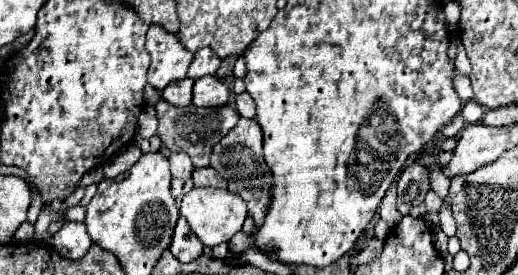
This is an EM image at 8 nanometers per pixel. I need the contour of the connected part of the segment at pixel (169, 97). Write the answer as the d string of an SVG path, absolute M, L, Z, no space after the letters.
M185 77L181 81L173 81L163 89L163 99L173 103L173 105L187 105L191 103L191 89L193 89L193 79Z

